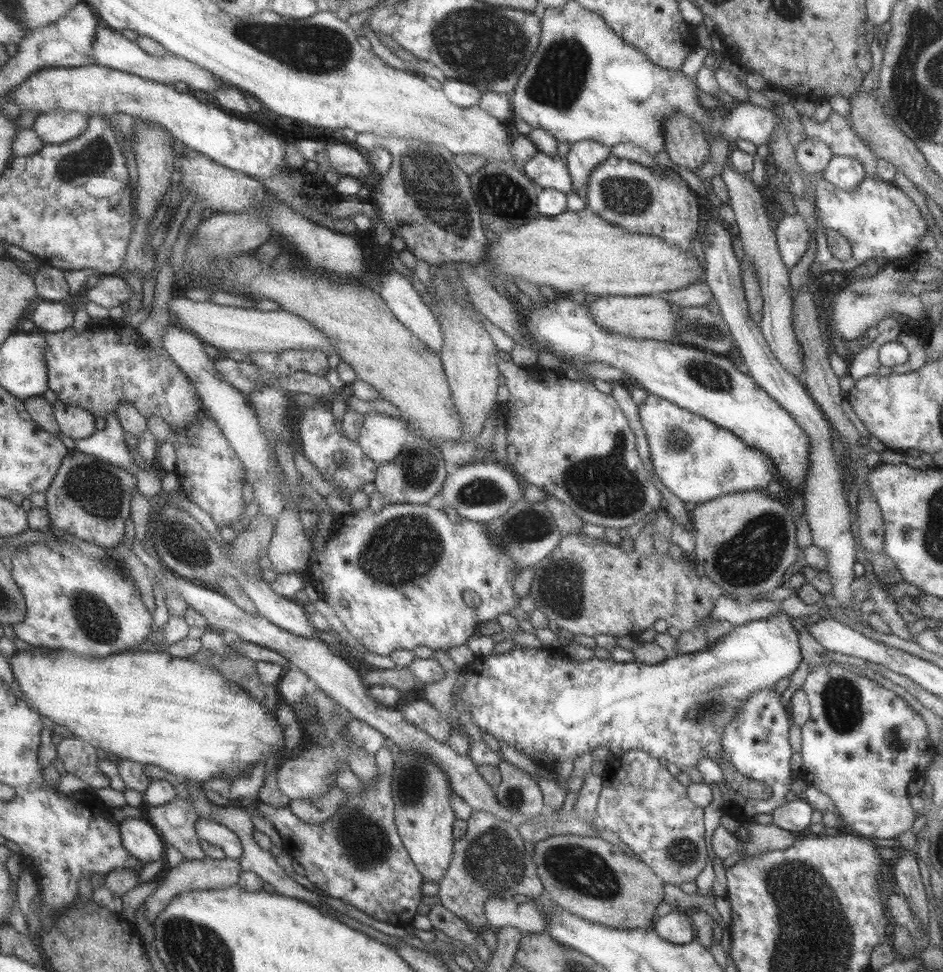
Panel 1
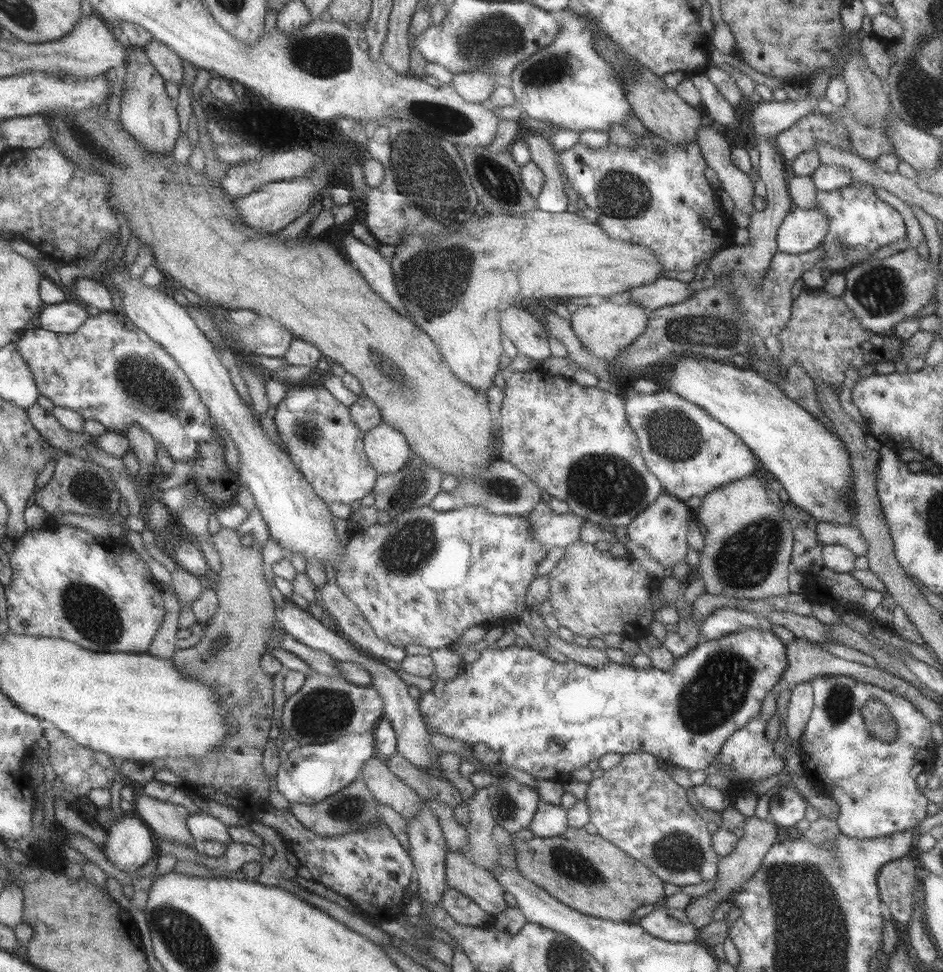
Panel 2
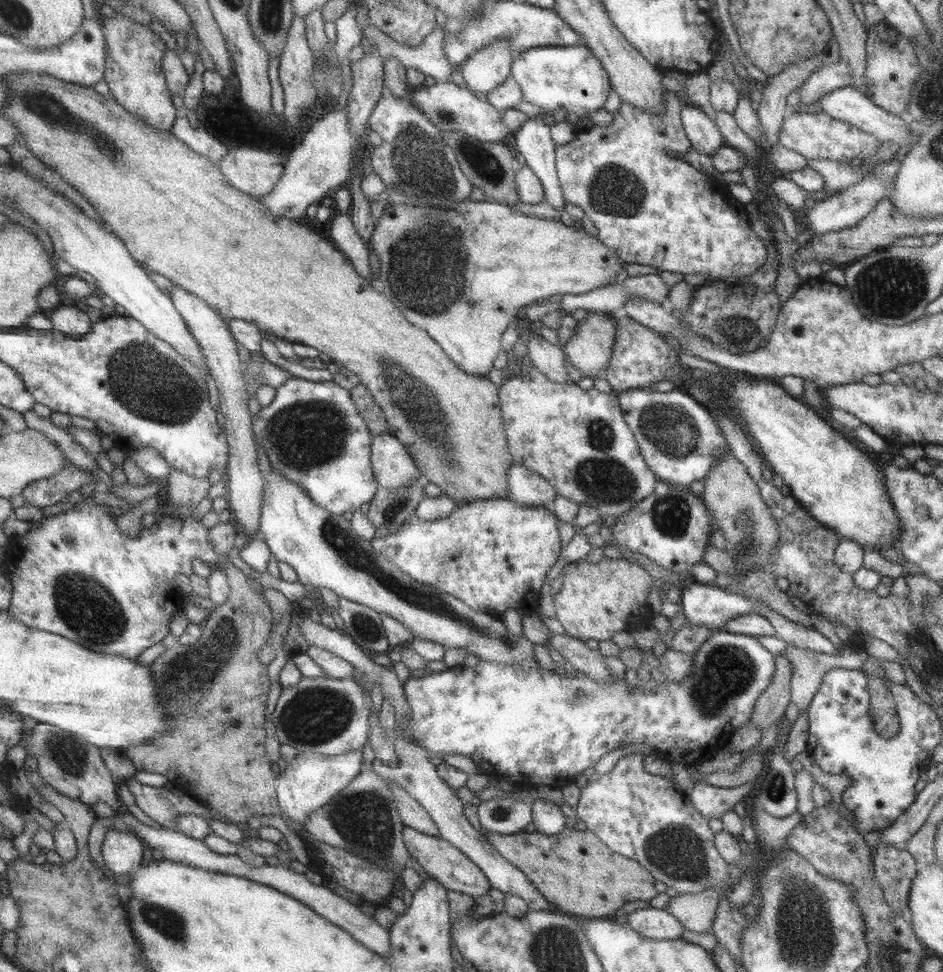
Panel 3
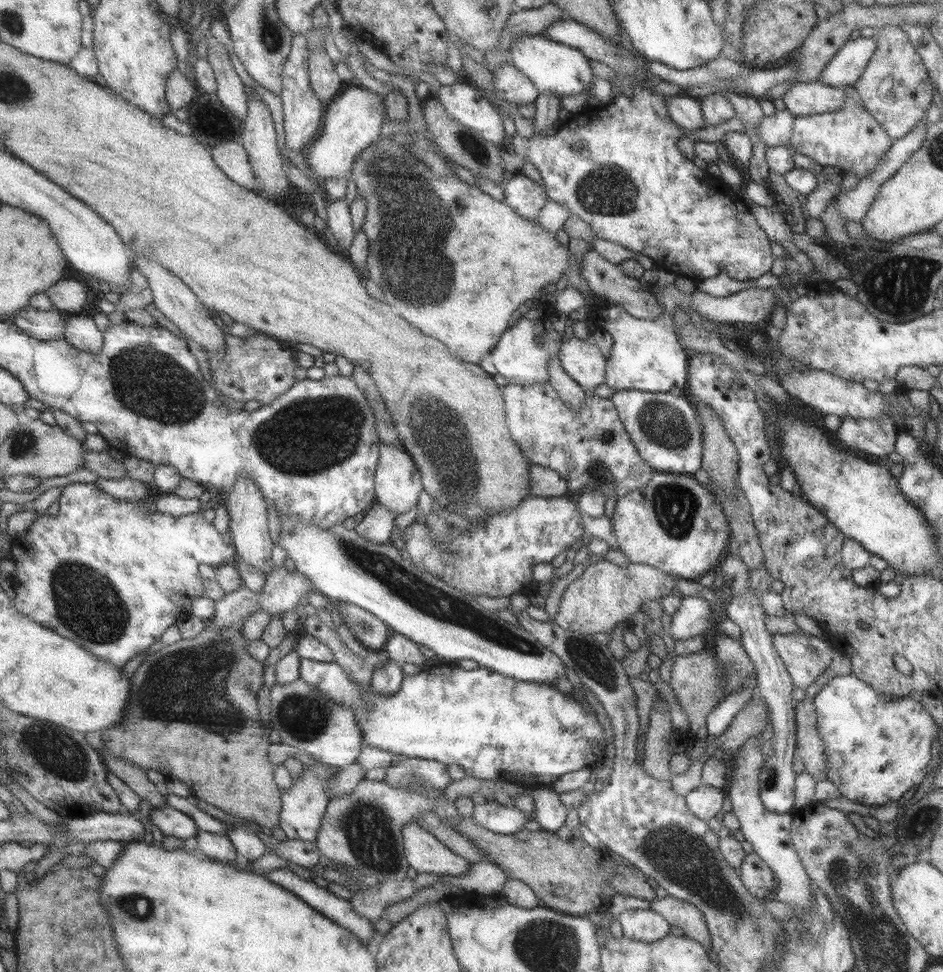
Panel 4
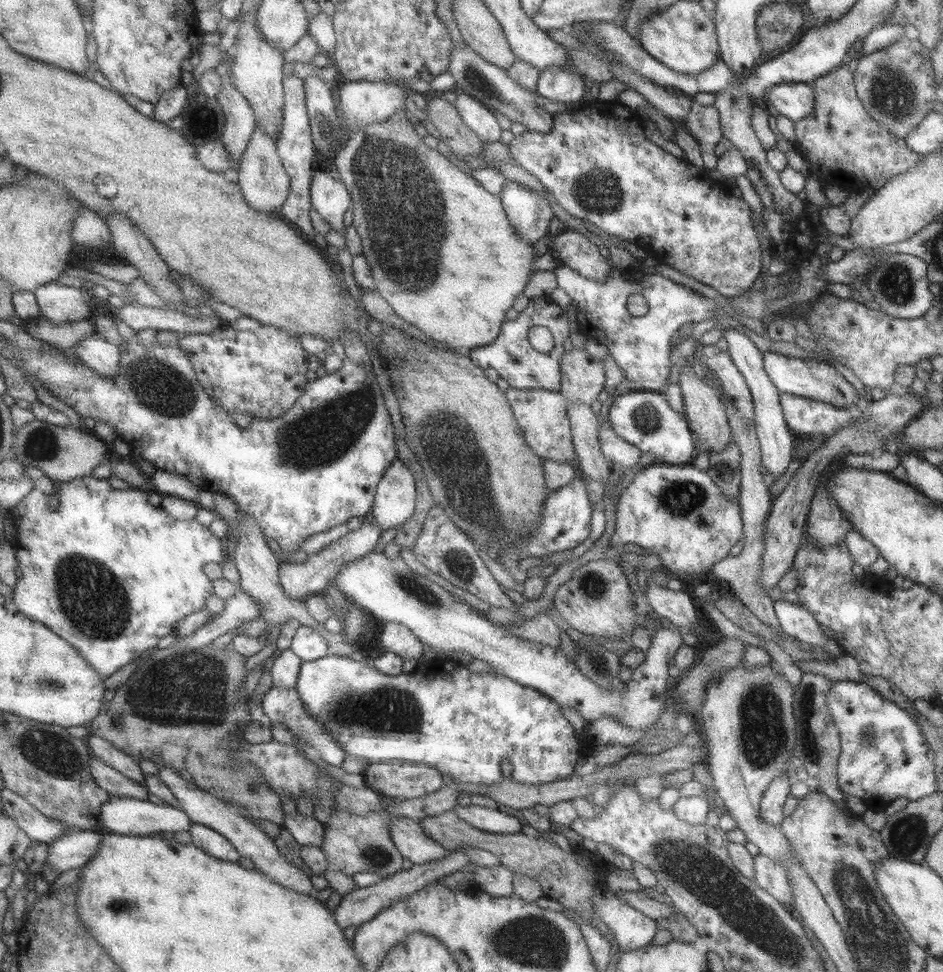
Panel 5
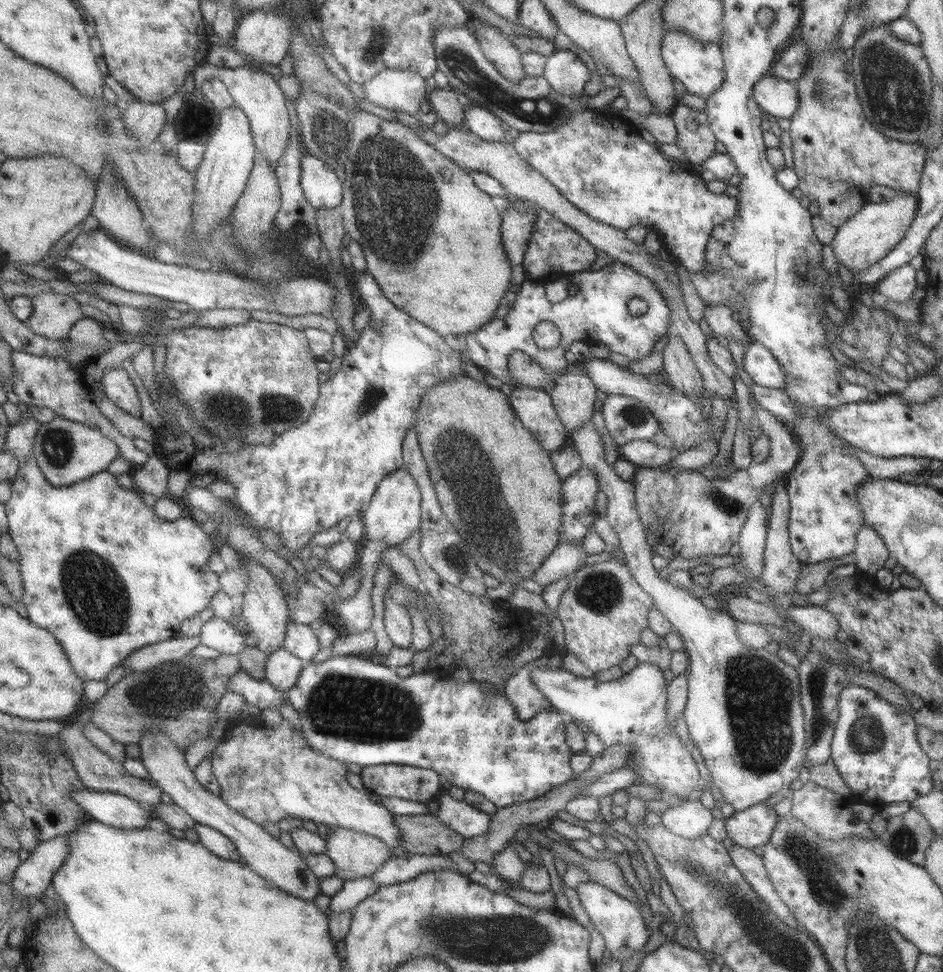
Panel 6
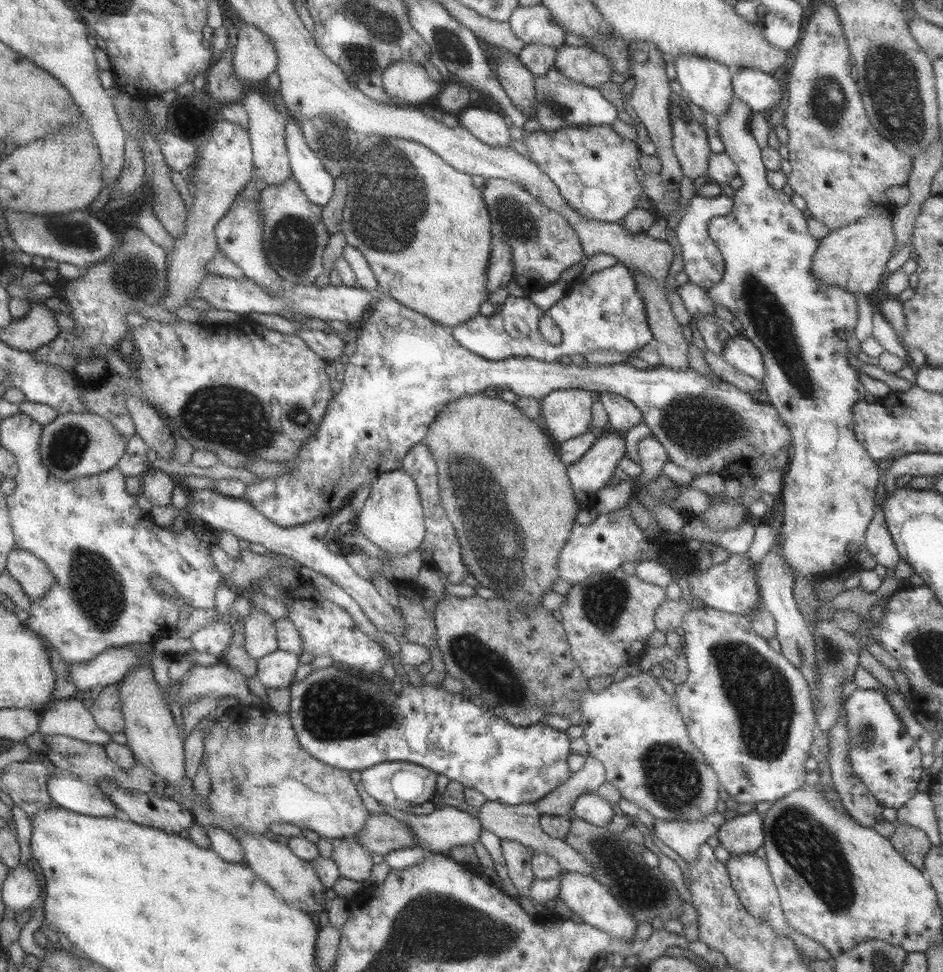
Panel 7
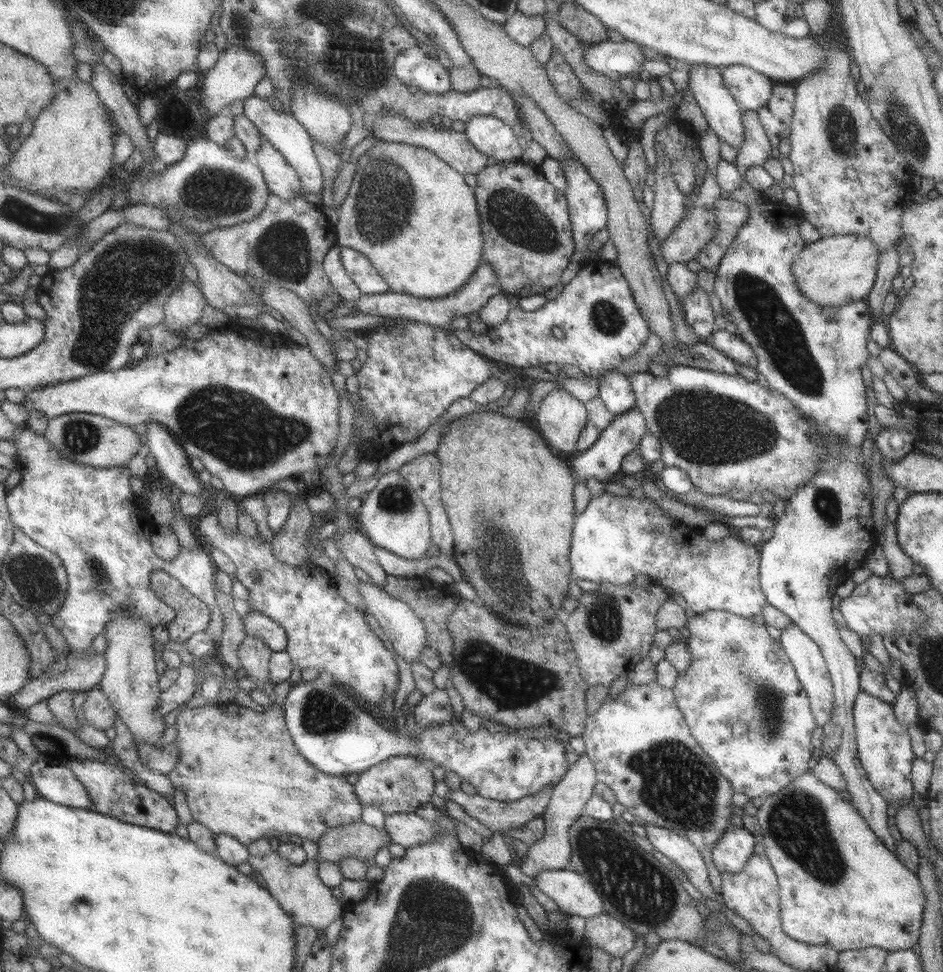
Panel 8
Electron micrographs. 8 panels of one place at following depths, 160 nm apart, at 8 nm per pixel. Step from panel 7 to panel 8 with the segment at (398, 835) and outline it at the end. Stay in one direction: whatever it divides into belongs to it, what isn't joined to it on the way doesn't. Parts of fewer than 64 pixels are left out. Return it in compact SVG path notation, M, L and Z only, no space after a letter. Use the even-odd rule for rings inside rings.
M362 820L329 829L317 841L317 860L338 863L342 858L373 858L377 849L391 844L385 828L369 827Z

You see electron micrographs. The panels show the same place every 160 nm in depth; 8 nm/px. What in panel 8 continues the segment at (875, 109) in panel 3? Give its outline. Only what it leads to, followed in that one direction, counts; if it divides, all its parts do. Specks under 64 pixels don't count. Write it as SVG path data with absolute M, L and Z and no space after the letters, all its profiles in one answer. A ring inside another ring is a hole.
M732 64L719 69L725 88L743 110L756 111L771 96L774 82L748 66Z

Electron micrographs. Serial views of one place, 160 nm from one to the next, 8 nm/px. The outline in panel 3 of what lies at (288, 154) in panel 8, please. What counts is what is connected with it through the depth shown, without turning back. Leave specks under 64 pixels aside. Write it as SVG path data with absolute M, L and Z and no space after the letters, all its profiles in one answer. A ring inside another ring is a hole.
M350 215L333 216L331 226L329 226L329 238L336 250L339 250L349 260L357 275L365 280L373 280L368 264L370 250L355 231Z

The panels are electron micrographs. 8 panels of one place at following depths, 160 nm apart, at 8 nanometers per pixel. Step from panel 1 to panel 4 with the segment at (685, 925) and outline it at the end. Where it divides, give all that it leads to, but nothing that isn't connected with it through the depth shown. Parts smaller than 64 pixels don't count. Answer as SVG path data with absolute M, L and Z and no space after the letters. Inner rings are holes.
M649 909L621 911L617 916L622 936L639 942L653 942L667 935L670 924L656 912Z

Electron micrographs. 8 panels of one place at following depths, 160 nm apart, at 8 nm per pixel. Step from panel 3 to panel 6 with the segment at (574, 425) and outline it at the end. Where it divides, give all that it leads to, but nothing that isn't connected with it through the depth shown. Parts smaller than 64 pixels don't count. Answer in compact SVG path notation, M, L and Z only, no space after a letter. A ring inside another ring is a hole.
M515 386L508 395L508 401L522 425L535 435L548 453L568 442L566 430L551 406L546 391ZM638 440L635 444L620 446L619 457L641 468L660 468L667 466L670 457L674 456L667 447L658 446L653 440Z

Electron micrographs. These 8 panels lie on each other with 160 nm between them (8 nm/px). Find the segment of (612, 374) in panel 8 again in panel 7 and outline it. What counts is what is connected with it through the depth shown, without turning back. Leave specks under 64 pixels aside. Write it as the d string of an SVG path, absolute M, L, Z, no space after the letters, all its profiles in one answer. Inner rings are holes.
M604 392L600 393L598 400L604 406L611 431L625 434L629 428L642 421L641 411L621 395Z

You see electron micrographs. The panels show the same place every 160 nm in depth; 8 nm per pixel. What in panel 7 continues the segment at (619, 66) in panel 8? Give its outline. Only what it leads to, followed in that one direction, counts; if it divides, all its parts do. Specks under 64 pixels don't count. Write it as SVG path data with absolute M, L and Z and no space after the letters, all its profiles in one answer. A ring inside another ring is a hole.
M587 45L559 46L553 65L563 76L596 89L608 82L608 76L613 71L609 58Z

